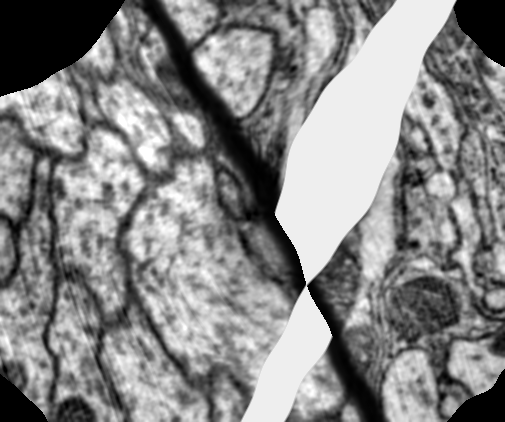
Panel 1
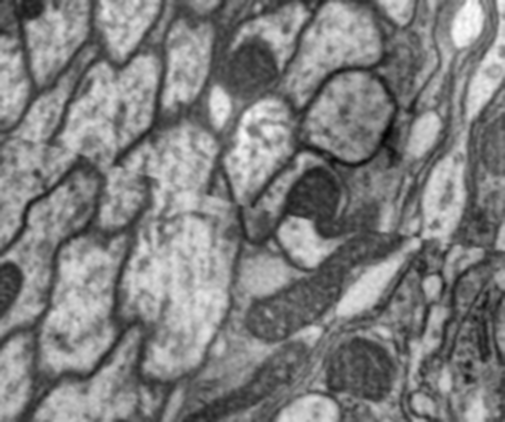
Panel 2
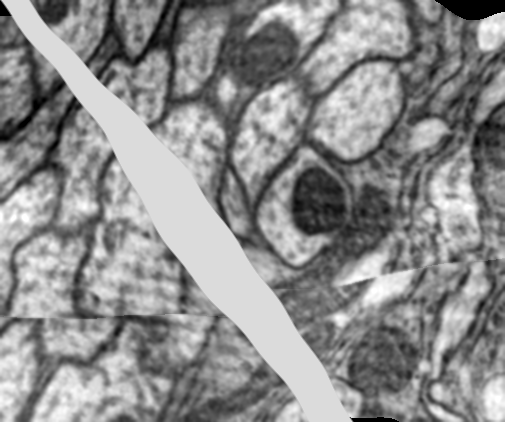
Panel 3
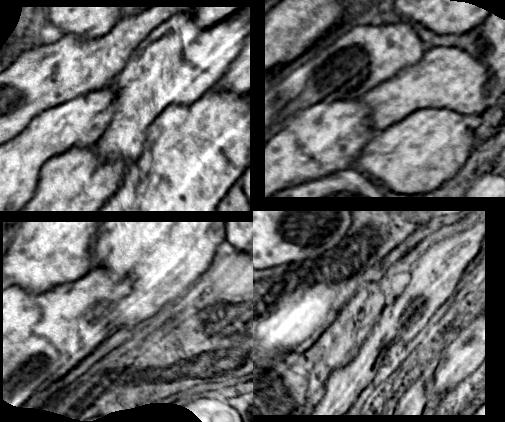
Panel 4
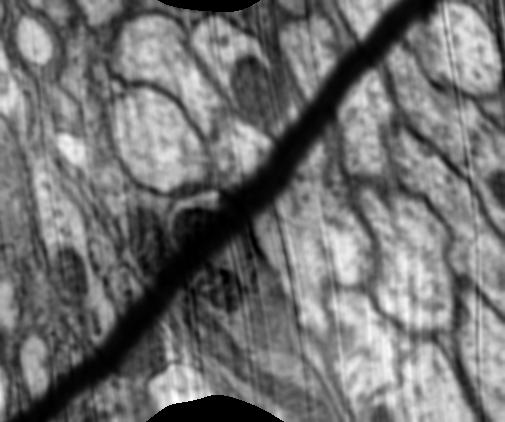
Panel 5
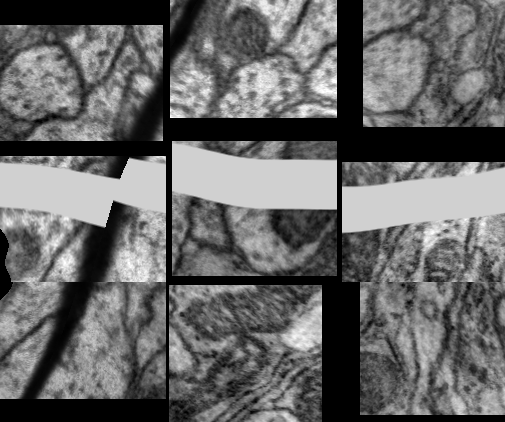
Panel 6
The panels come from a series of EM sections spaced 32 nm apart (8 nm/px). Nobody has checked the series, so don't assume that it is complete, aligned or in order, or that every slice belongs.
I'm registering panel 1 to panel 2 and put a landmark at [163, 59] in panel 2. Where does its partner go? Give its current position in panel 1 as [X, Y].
[114, 124]

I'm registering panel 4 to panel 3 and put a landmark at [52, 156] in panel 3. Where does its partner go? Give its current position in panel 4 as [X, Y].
[112, 83]

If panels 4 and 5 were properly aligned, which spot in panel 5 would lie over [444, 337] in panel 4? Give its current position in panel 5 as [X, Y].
[26, 278]

